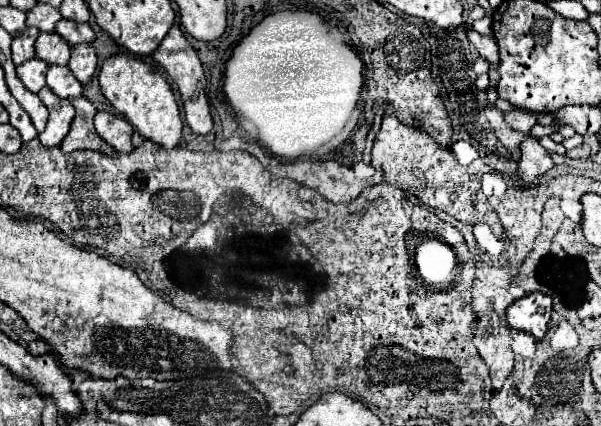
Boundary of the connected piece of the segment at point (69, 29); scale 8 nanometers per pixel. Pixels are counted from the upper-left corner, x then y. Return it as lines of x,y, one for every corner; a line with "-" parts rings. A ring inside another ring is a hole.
60,19
56,23
56,33
60,37
64,37
70,45
92,43
92,39
94,39
94,31
90,29
88,23
76,23
76,21
70,21
70,19

